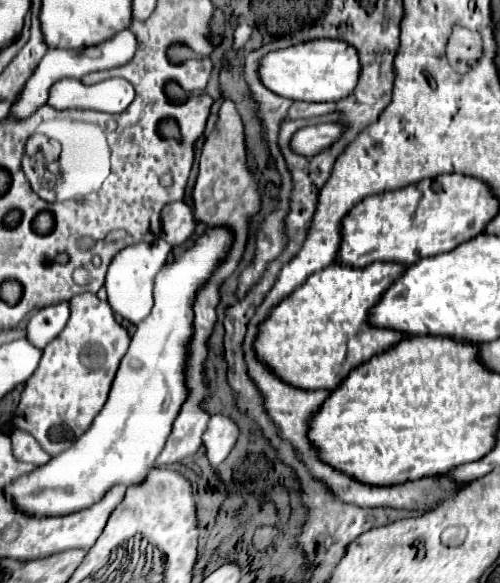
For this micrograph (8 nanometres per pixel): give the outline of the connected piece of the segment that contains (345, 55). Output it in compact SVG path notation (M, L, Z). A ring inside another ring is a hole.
M313 40L313 42L303 42L291 48L275 50L275 52L269 52L259 64L259 78L269 90L285 98L305 100L305 102L337 102L349 96L353 88L357 86L359 74L361 74L361 62L357 56L357 48L351 48L343 40Z

